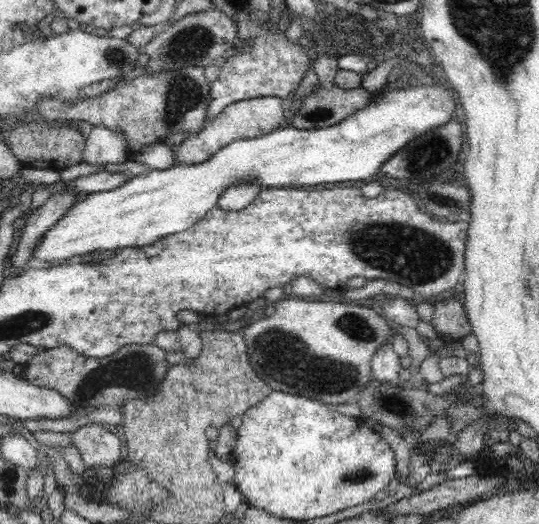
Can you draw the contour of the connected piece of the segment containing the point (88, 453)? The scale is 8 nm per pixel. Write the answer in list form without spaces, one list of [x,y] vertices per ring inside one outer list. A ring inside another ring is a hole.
[[[85,424],[75,431],[71,432],[75,446],[82,454],[86,468],[95,468],[97,470],[105,467],[111,467],[115,460],[119,460],[119,441],[115,433],[111,433],[103,428],[102,424]]]

